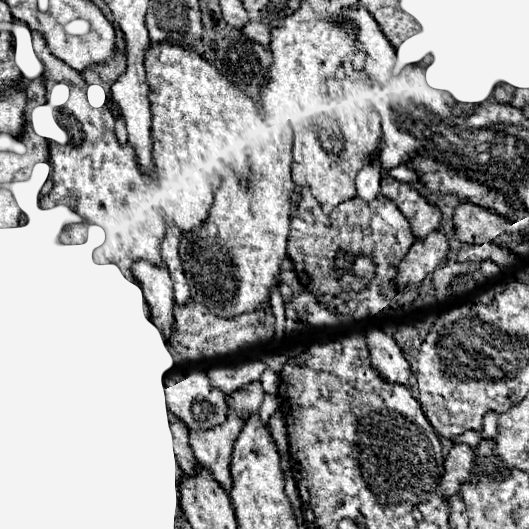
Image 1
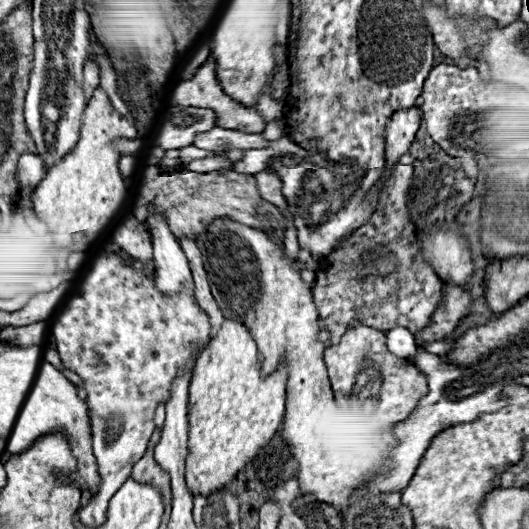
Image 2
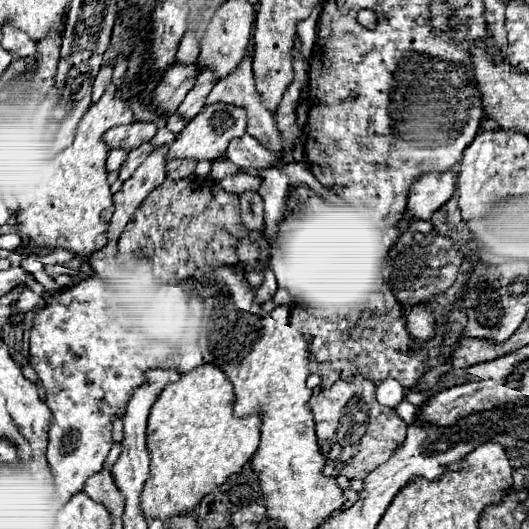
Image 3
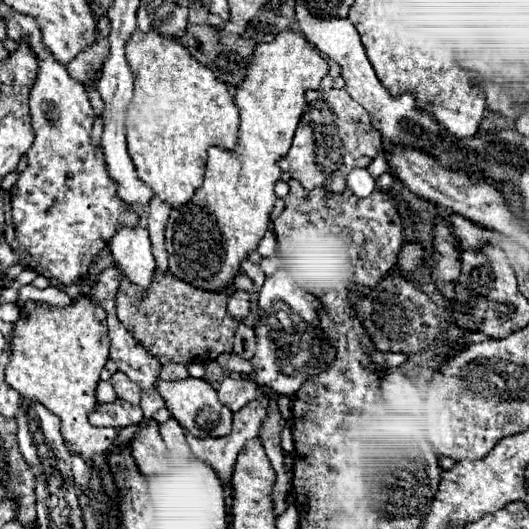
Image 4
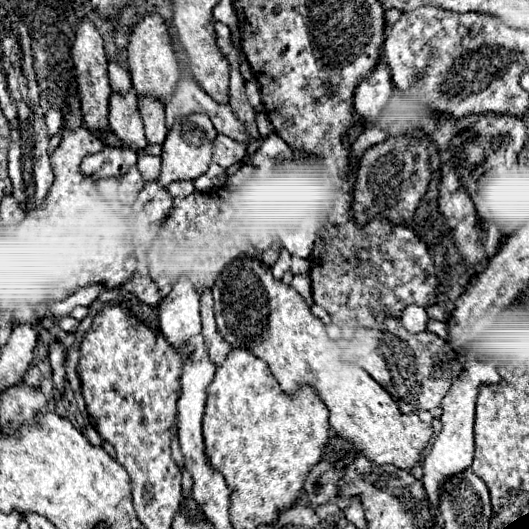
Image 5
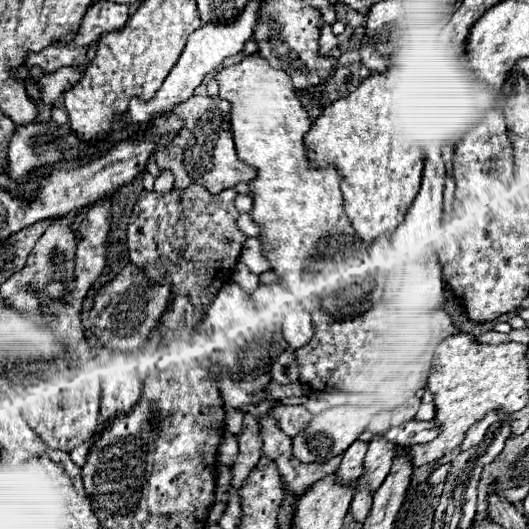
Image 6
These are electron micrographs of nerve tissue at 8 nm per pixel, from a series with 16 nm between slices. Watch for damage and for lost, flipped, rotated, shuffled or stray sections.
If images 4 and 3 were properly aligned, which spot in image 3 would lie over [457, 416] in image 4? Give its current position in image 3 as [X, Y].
[494, 175]

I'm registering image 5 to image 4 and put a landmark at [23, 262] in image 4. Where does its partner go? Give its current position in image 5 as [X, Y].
[70, 341]

